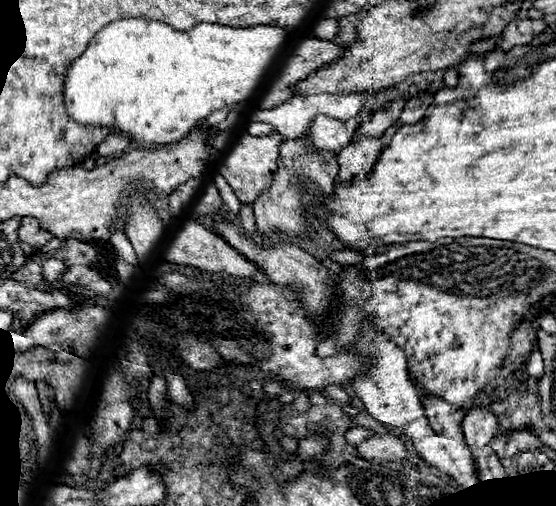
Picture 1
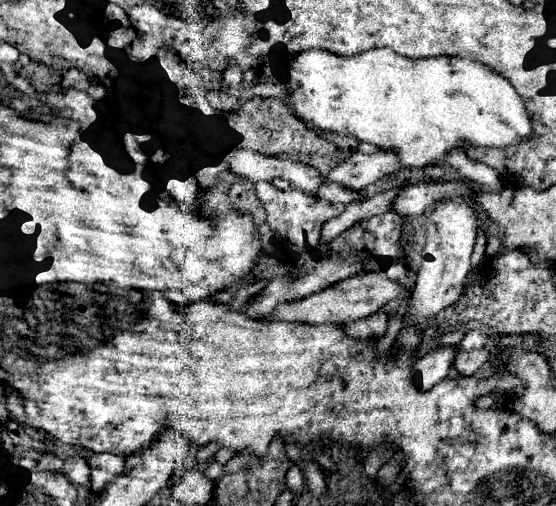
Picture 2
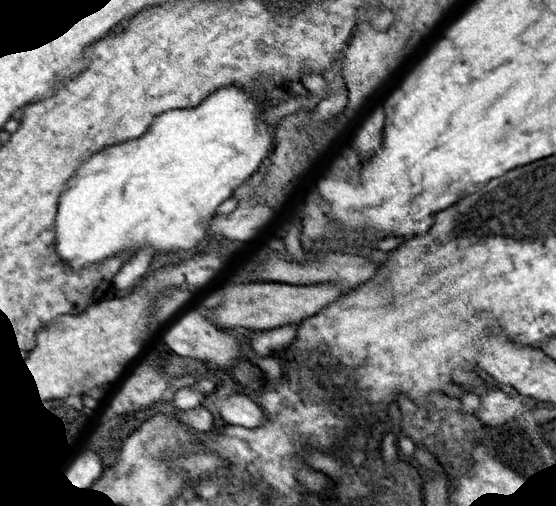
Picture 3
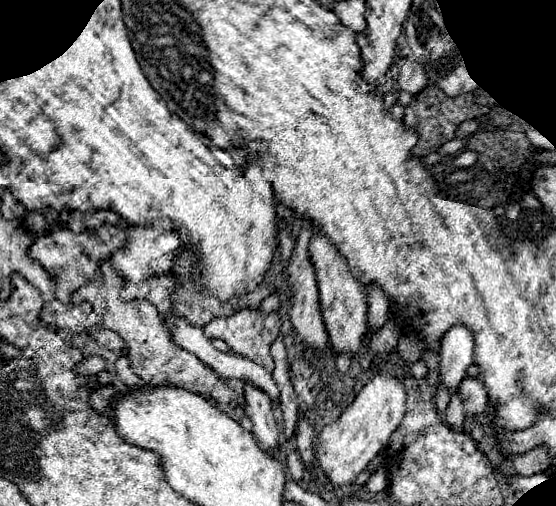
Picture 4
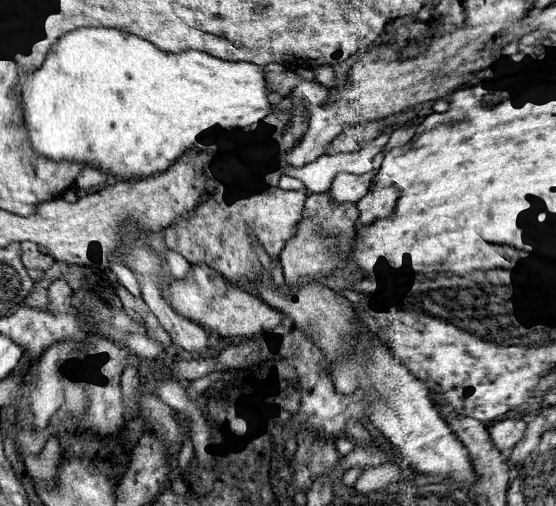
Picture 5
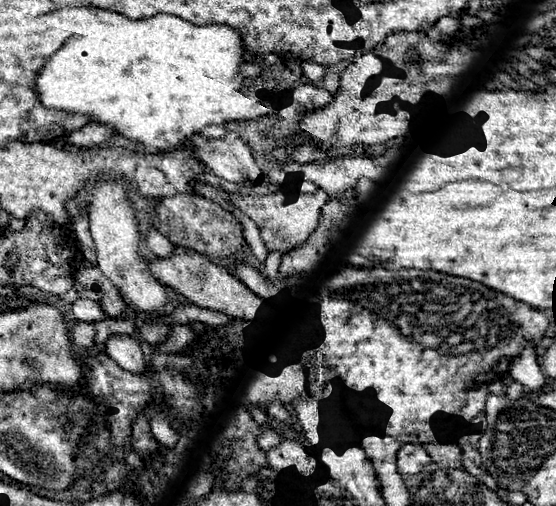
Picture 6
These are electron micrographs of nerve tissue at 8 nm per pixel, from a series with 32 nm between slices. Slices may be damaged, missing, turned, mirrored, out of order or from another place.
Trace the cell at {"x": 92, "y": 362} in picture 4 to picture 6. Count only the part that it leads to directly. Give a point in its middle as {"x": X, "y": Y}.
{"x": 314, "y": 72}

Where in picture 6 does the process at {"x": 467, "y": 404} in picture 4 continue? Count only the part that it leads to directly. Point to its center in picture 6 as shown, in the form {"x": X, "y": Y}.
{"x": 82, "y": 332}

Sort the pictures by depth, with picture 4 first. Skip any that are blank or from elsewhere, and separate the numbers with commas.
4, 2, 3, 6, 1, 5

